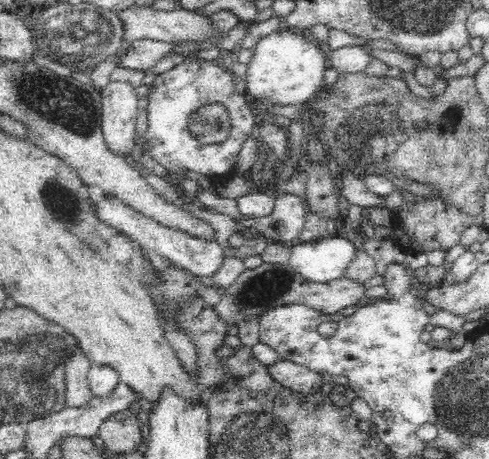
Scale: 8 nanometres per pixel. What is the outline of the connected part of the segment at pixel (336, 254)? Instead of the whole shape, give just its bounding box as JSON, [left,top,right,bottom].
[289,234,357,283]

